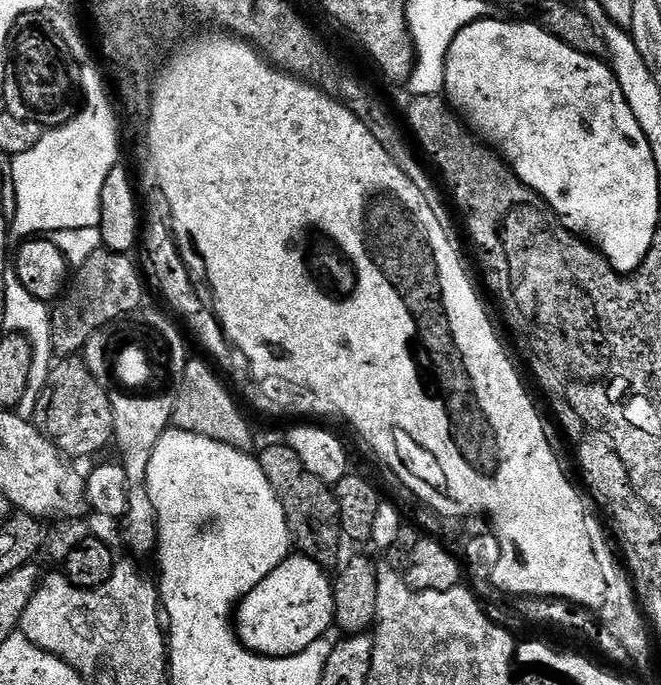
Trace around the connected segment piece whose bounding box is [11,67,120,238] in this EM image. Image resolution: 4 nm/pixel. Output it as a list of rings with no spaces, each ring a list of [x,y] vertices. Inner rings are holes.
[[[96,68],[79,69],[80,86],[82,89],[82,107],[76,115],[66,124],[61,124],[59,128],[45,131],[44,137],[34,146],[34,150],[26,150],[26,154],[18,154],[11,161],[12,164],[12,192],[16,195],[16,220],[14,216],[14,228],[28,238],[37,234],[56,234],[52,232],[80,232],[83,228],[99,229],[100,226],[100,195],[102,194],[102,182],[106,182],[106,174],[110,174],[112,168],[117,167],[120,156],[120,132],[116,129],[116,112],[112,109],[112,100],[108,97],[108,92],[104,89],[104,80],[100,77],[100,72]]]

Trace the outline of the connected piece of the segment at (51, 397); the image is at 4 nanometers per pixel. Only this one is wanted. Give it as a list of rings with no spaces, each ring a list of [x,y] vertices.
[[[79,355],[60,358],[53,363],[45,388],[37,400],[34,423],[65,457],[90,456],[113,443],[115,430],[109,389],[96,380]]]

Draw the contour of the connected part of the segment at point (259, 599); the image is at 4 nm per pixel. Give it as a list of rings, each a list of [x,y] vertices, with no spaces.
[[[290,554],[274,570],[270,570],[270,574],[266,574],[266,578],[262,578],[262,582],[258,582],[258,586],[254,586],[254,590],[250,590],[235,609],[234,627],[240,643],[260,656],[293,656],[306,650],[306,646],[325,639],[336,615],[332,580],[324,572],[327,571],[321,564],[299,554]]]

